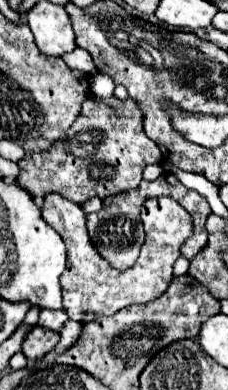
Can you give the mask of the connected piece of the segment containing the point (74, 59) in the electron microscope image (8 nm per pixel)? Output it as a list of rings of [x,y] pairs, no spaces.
[[[77,48],[77,50],[73,50],[71,54],[65,54],[63,60],[65,60],[71,68],[83,70],[83,72],[87,72],[87,74],[91,74],[91,76],[97,72],[97,66],[93,64],[93,56],[91,56],[87,50],[83,50],[83,48]]]

